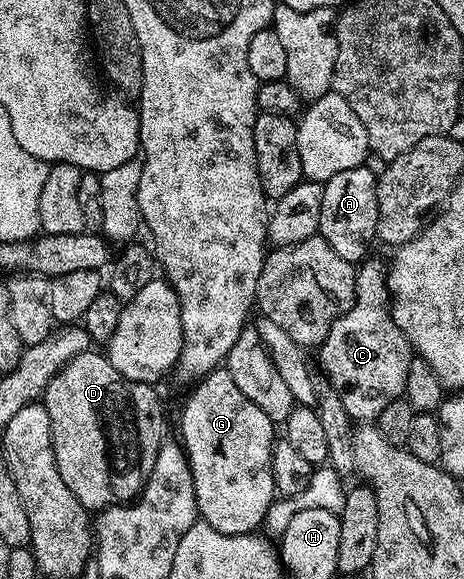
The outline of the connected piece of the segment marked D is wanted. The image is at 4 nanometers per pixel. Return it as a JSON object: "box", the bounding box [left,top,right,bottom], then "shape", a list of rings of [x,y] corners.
{"box":[41,351,163,511],"shape":[[[88,351],[77,354],[52,375],[41,398],[49,411],[49,427],[53,439],[53,455],[65,487],[89,511],[108,509],[110,505],[130,503],[143,492],[143,485],[153,471],[157,451],[163,445],[163,405],[159,402],[158,388],[125,379],[107,361],[102,352]]]}

